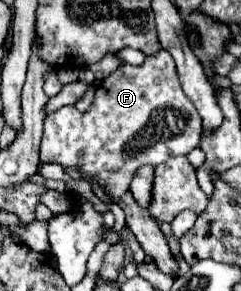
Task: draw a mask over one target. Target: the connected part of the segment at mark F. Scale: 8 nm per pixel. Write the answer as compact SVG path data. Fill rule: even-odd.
M161 49L157 55L147 57L139 67L123 65L105 77L95 91L95 103L87 113L69 105L47 115L41 139L41 161L79 167L89 181L97 175L103 189L113 197L119 197L129 189L135 171L141 165L155 167L171 155L187 155L199 145L199 139L199 113L181 89L171 53ZM109 153L129 155L117 169L113 169Z

